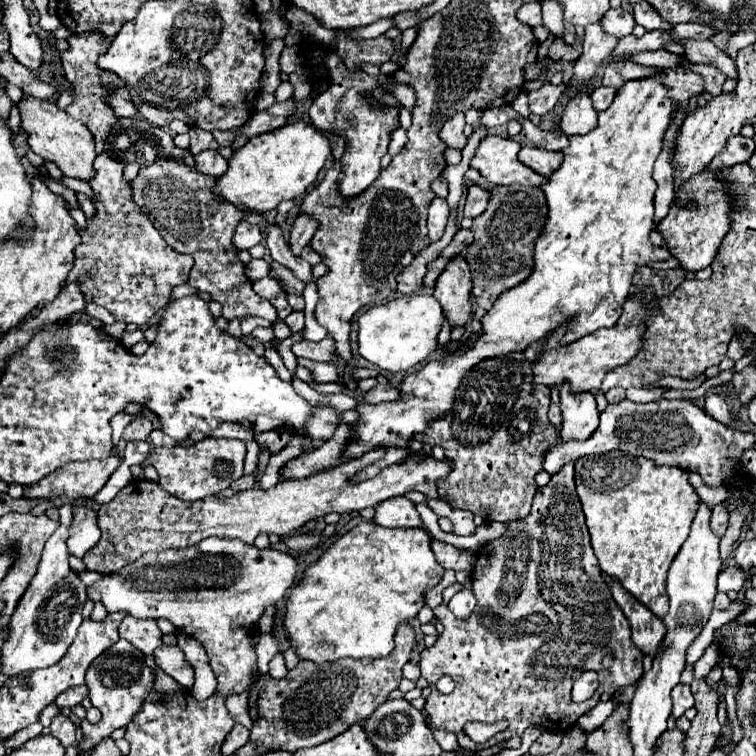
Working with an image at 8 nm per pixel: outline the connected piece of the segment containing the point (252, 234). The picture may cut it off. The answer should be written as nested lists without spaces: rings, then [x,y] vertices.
[[[243,219],[243,221],[237,225],[237,229],[235,229],[233,247],[235,247],[237,251],[243,251],[243,249],[249,251],[253,245],[261,243],[261,239],[263,239],[263,235],[261,235],[259,227],[257,227],[257,225],[251,225],[251,223],[247,223],[247,221]]]

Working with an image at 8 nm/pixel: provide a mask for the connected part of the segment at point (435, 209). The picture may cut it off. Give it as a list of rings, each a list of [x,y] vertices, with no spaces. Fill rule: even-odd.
[[[437,197],[437,203],[431,203],[429,207],[429,217],[427,217],[427,231],[429,231],[429,241],[439,241],[445,233],[445,225],[449,219],[449,207],[445,199]]]

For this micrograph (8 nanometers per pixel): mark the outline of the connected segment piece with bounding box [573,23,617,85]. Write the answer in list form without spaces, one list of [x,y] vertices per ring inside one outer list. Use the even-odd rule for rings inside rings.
[[[593,23],[585,27],[585,39],[583,39],[583,55],[575,61],[573,71],[573,83],[575,85],[587,85],[593,75],[597,73],[599,65],[605,61],[605,57],[611,57],[617,37],[605,33],[601,29],[601,23]]]

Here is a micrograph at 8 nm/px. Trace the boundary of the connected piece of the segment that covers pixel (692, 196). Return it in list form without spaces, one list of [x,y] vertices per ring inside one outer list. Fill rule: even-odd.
[[[703,171],[693,175],[679,187],[677,191],[677,203],[671,205],[665,219],[659,221],[657,229],[663,235],[663,241],[667,243],[669,253],[679,261],[679,267],[683,271],[699,271],[711,265],[715,259],[715,253],[721,245],[721,239],[729,231],[729,213],[733,209],[733,203],[729,195],[725,193],[727,185],[717,179],[719,171]],[[693,203],[693,207],[689,205]]]

